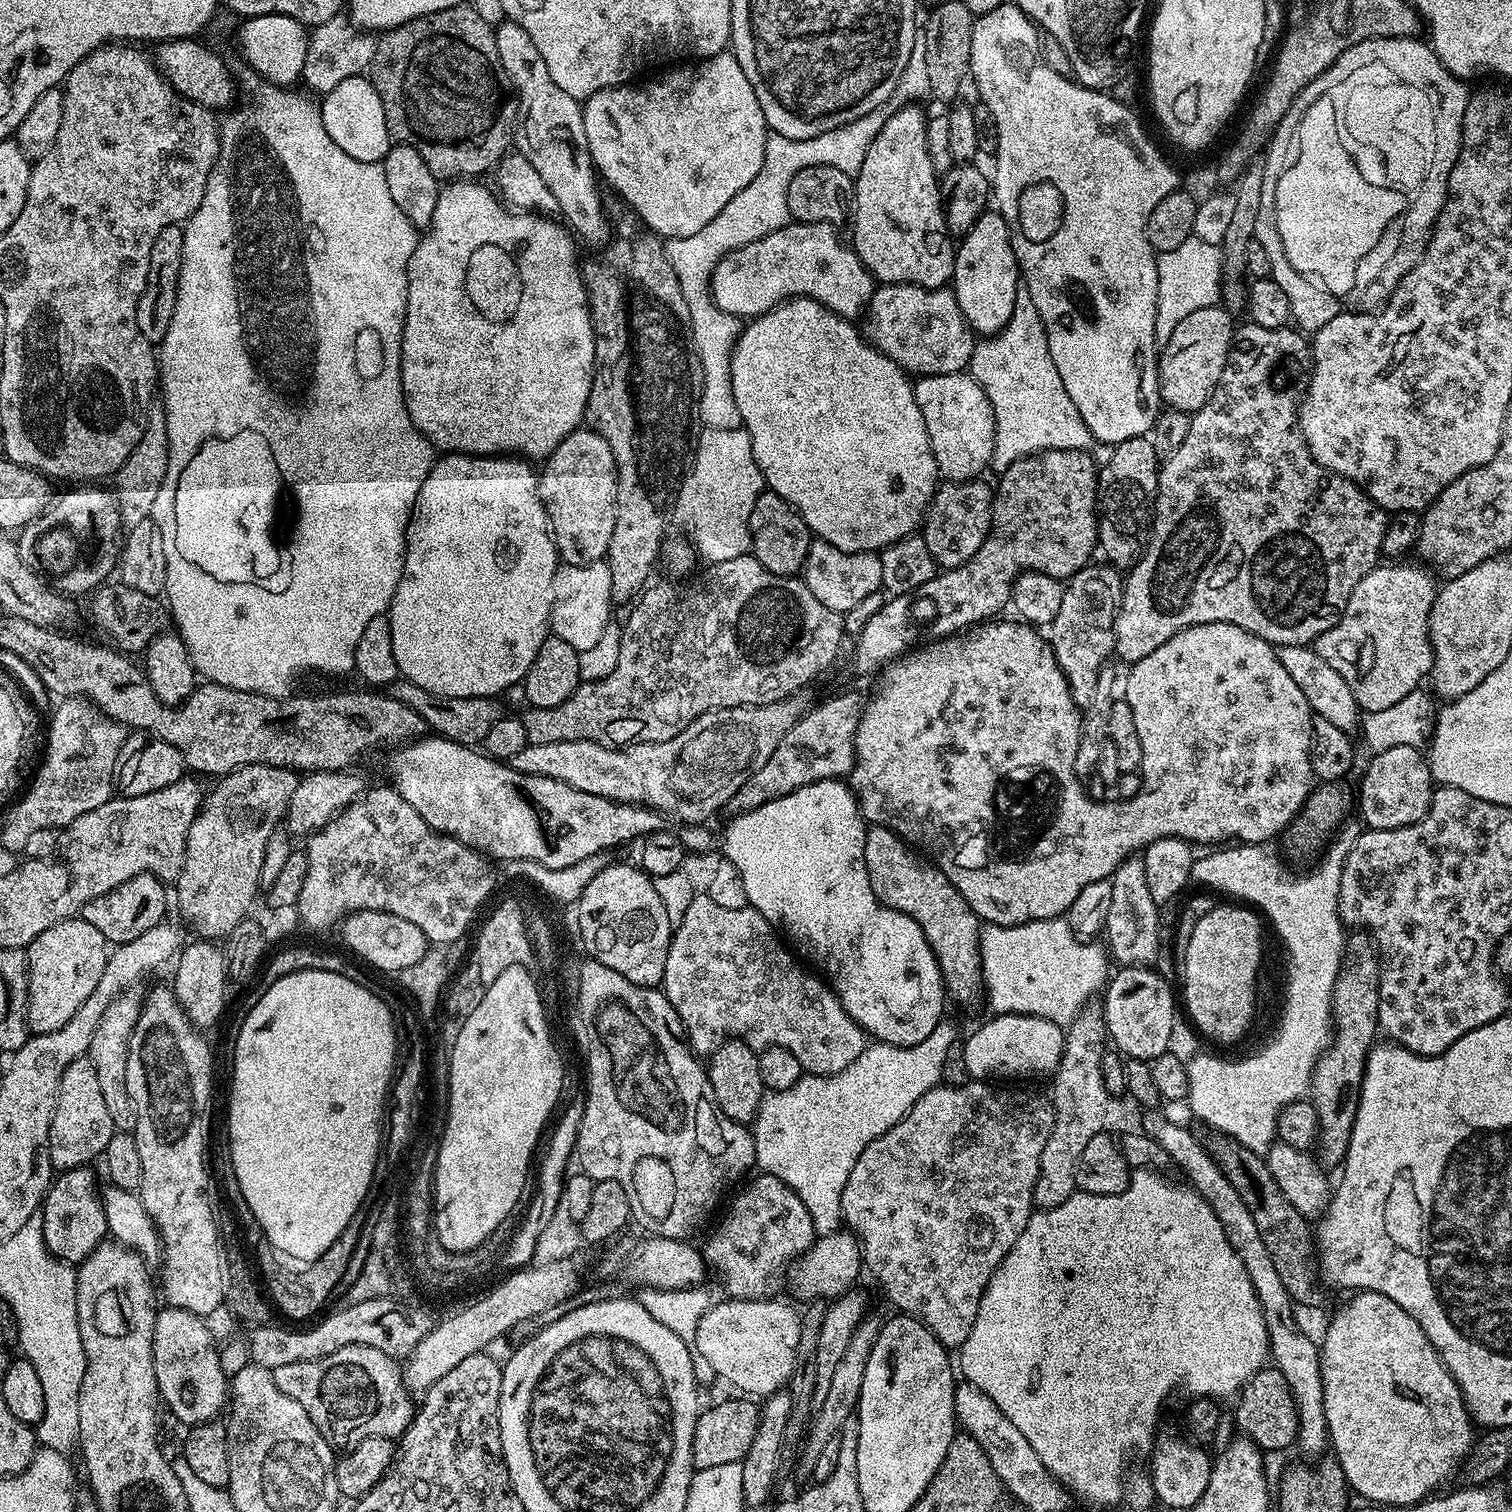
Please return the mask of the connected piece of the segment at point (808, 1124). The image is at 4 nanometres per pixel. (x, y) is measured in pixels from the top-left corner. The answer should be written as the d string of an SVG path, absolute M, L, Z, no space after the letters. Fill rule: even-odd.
M941 1019L930 1035L922 1038L913 1048L894 1046L893 1044L869 1043L846 1066L846 1070L835 1072L829 1076L801 1075L794 1086L786 1090L765 1091L760 1100L754 1121L754 1139L756 1141L755 1167L761 1173L778 1178L802 1198L802 1206L810 1212L817 1234L825 1236L841 1227L840 1203L842 1190L846 1190L846 1178L850 1178L850 1170L854 1170L854 1162L858 1162L858 1154L866 1150L874 1138L886 1134L904 1117L931 1088L942 1081L942 1062L946 1062L946 1050L957 1043L956 1028L948 1021Z

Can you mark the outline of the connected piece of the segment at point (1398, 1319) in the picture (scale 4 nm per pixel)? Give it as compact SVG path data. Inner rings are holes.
M1357 1291L1349 1304L1332 1316L1324 1341L1319 1341L1322 1394L1326 1426L1334 1458L1342 1466L1349 1489L1376 1504L1418 1504L1427 1500L1458 1469L1472 1451L1474 1421L1464 1404L1464 1395L1442 1362L1422 1326L1386 1294Z

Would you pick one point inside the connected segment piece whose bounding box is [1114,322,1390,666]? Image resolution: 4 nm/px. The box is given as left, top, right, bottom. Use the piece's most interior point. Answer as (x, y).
(1249, 529)

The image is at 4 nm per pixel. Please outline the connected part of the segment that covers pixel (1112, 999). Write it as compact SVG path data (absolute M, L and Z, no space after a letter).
M1124 966L1113 971L1106 987L1103 989L1104 1004L1102 1003L1102 1015L1106 1036L1114 1043L1115 1051L1123 1054L1128 1060L1152 1061L1163 1052L1168 1051L1170 1039L1170 1026L1178 1014L1178 1000L1172 997L1172 988L1156 973L1157 969L1152 966Z

